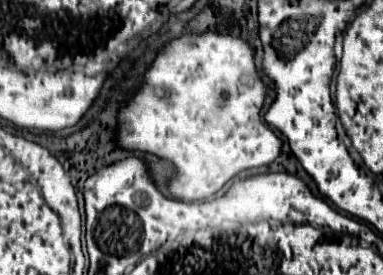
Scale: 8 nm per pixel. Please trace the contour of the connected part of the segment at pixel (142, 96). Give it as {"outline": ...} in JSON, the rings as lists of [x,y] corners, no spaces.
{"outline":[[[212,30],[200,36],[182,36],[158,54],[146,74],[146,86],[120,112],[118,140],[122,148],[152,152],[174,166],[170,180],[172,196],[180,200],[206,200],[214,196],[236,174],[266,166],[280,154],[280,138],[264,126],[260,108],[270,88],[254,72],[252,48],[236,36],[220,36]]]}

